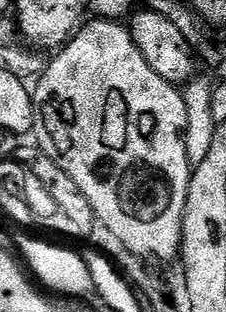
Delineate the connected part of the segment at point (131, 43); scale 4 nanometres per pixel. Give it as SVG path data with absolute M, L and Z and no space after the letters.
M92 17L86 24L80 25L70 42L48 61L47 69L38 75L35 84L36 86L33 86L35 104L33 138L39 149L45 152L45 156L49 156L49 160L53 160L62 168L69 176L69 180L73 180L73 184L77 184L77 188L81 188L85 200L89 200L89 204L93 208L96 219L104 223L125 244L126 248L144 260L151 260L151 257L155 257L159 262L171 262L173 260L175 262L180 257L186 193L189 192L193 169L189 156L185 152L187 113L185 112L185 100L180 87L161 80L161 76L157 76L157 72L153 72L153 68L149 68L149 63L145 61L141 48L137 48L134 36L122 21L111 21L101 17Z

